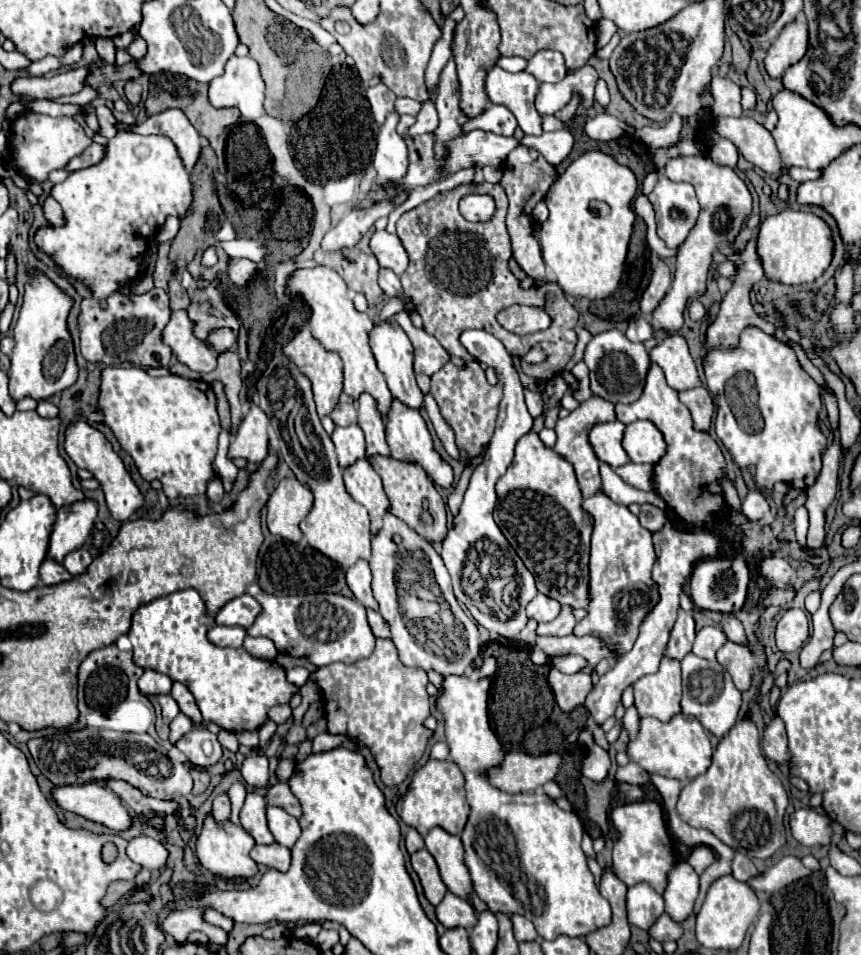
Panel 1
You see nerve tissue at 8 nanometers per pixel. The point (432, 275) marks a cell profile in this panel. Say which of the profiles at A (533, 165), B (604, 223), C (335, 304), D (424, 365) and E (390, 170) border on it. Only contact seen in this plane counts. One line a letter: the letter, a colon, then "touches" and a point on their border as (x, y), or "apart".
A: touches (505, 218)
B: touches (561, 288)
C: apart
D: touches (437, 341)
E: apart

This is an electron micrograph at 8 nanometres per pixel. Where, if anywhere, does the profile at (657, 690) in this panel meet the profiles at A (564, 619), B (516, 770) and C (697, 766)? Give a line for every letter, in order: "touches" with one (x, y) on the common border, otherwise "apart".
A: apart
B: apart
C: touches (660, 719)

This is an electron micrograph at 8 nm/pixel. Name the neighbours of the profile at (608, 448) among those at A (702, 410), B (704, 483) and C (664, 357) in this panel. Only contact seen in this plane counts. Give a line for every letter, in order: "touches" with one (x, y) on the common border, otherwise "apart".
A: apart
B: touches (622, 421)
C: apart

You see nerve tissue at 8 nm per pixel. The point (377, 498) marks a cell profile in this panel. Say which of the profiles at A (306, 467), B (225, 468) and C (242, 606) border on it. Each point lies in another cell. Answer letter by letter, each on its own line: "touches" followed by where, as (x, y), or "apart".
A: touches (357, 501)
B: apart
C: apart

